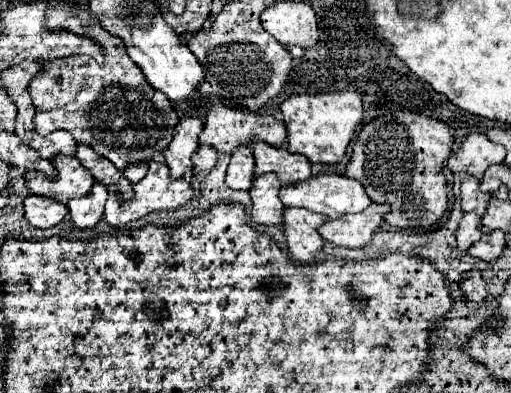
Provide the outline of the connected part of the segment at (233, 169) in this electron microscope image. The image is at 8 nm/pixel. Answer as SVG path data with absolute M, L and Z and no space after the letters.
M240 146L236 152L232 152L232 160L226 172L226 184L234 190L248 190L254 178L254 154L248 146Z

